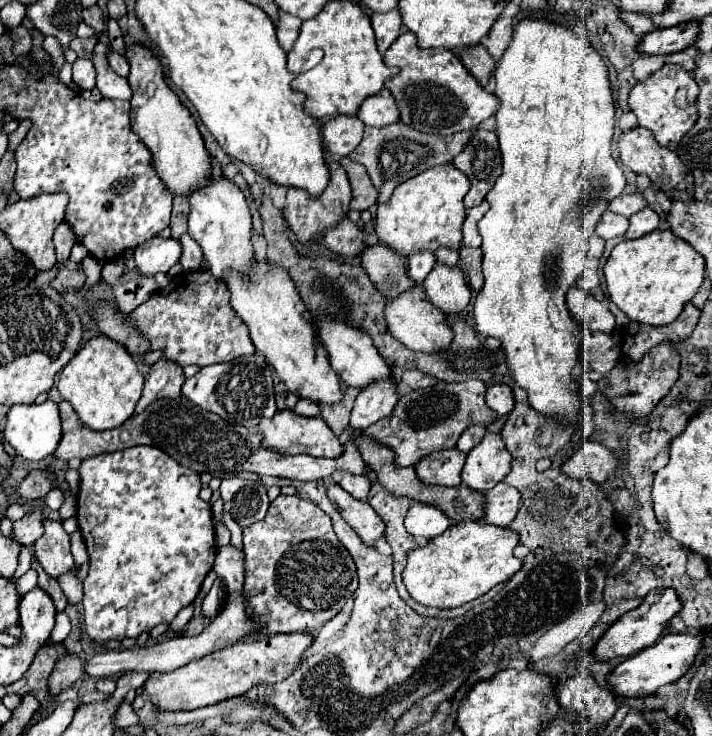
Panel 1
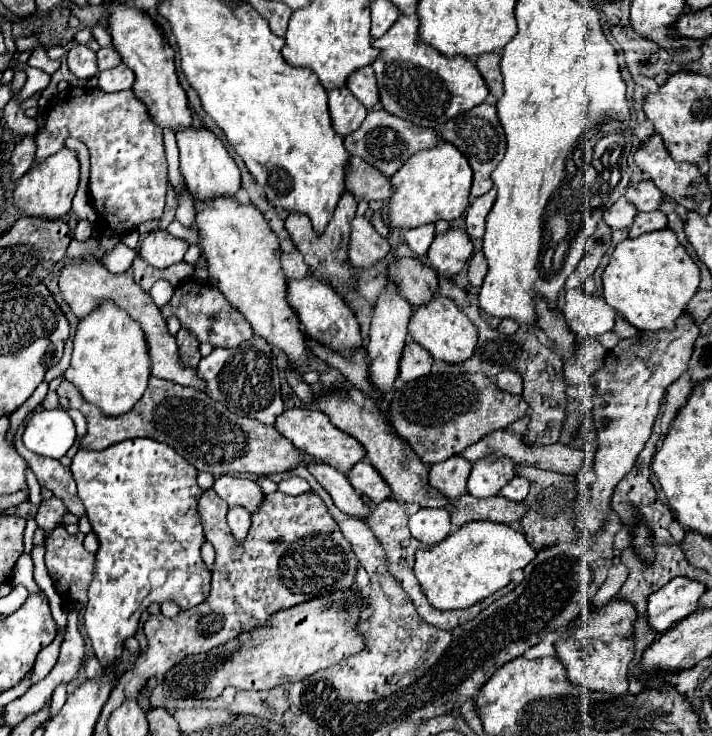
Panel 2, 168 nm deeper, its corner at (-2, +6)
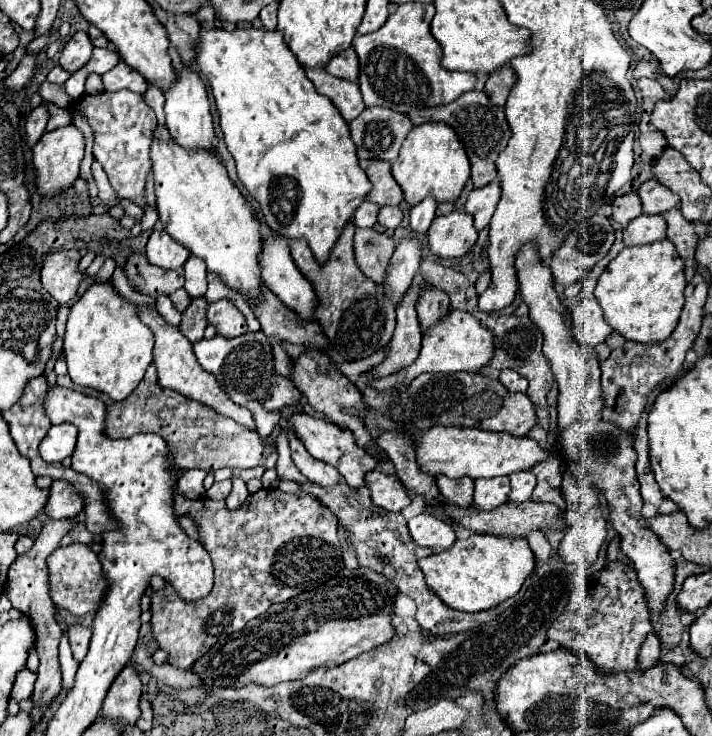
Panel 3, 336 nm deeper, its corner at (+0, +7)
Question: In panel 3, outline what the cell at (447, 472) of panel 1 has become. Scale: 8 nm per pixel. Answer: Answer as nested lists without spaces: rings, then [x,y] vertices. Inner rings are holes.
[[[437,475],[437,487],[441,495],[459,507],[467,507],[473,503],[473,479],[447,479],[445,475]]]

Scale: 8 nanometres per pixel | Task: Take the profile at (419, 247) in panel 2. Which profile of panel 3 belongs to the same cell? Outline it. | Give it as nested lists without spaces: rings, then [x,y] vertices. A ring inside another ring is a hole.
[[[425,199],[425,201],[421,201],[419,205],[415,205],[413,209],[411,209],[411,219],[409,219],[409,223],[411,223],[411,229],[415,231],[415,233],[419,233],[419,235],[423,235],[423,233],[427,233],[427,229],[431,227],[431,221],[433,221],[433,217],[435,217],[435,209],[437,209],[437,203],[435,203],[435,199]]]

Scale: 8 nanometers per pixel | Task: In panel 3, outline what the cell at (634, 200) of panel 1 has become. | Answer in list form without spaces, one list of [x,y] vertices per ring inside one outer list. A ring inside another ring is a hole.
[[[649,179],[639,187],[639,197],[643,203],[643,211],[657,215],[657,213],[665,213],[671,207],[679,205],[679,195],[675,195],[671,189],[663,187],[657,179]]]

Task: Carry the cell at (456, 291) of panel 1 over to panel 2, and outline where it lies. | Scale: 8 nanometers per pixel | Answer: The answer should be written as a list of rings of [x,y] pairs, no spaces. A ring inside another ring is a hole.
[[[449,228],[445,234],[435,234],[427,260],[433,270],[437,270],[441,276],[453,276],[461,272],[465,262],[471,258],[473,242],[469,234],[461,228]]]

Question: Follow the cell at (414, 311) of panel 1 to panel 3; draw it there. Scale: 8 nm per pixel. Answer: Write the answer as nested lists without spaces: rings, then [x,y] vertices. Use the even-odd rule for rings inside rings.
[[[451,309],[439,323],[423,331],[421,355],[411,365],[391,377],[375,378],[370,381],[371,387],[383,391],[397,387],[399,383],[411,383],[421,373],[457,373],[457,371],[479,371],[493,357],[493,337],[487,327],[483,327],[471,313]]]

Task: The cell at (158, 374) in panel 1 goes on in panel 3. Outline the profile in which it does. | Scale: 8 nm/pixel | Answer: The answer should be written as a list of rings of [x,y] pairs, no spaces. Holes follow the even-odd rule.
[[[199,297],[199,299],[193,299],[191,305],[189,305],[189,307],[183,311],[183,315],[181,315],[179,331],[181,331],[191,343],[197,343],[199,339],[203,339],[203,331],[205,331],[205,327],[207,327],[205,307],[207,307],[205,297]]]

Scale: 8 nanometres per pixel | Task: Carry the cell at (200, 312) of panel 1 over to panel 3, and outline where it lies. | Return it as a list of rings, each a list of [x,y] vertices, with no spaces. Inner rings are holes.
[[[219,299],[207,305],[207,325],[213,325],[217,329],[217,335],[229,339],[247,333],[245,317],[231,299]]]

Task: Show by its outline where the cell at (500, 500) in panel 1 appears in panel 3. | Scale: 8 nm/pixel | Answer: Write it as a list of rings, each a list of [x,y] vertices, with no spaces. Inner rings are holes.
[[[519,471],[519,473],[511,473],[511,493],[509,493],[509,501],[527,501],[533,493],[535,487],[535,475],[531,471]]]

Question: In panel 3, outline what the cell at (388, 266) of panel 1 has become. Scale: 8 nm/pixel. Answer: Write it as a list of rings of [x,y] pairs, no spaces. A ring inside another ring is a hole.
[[[425,285],[421,295],[419,295],[419,303],[417,303],[417,317],[421,323],[421,329],[429,329],[433,323],[437,323],[443,315],[447,315],[449,311],[449,297],[445,291],[439,291],[433,285]]]

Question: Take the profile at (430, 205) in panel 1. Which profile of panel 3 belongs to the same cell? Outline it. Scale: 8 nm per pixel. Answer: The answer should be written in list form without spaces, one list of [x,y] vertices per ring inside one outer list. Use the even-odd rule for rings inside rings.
[[[425,123],[413,127],[407,135],[397,161],[391,165],[391,173],[395,181],[401,185],[407,207],[415,207],[427,197],[437,199],[437,203],[455,203],[459,201],[467,181],[469,181],[469,159],[465,155],[463,145],[455,137],[449,125],[445,123]]]

